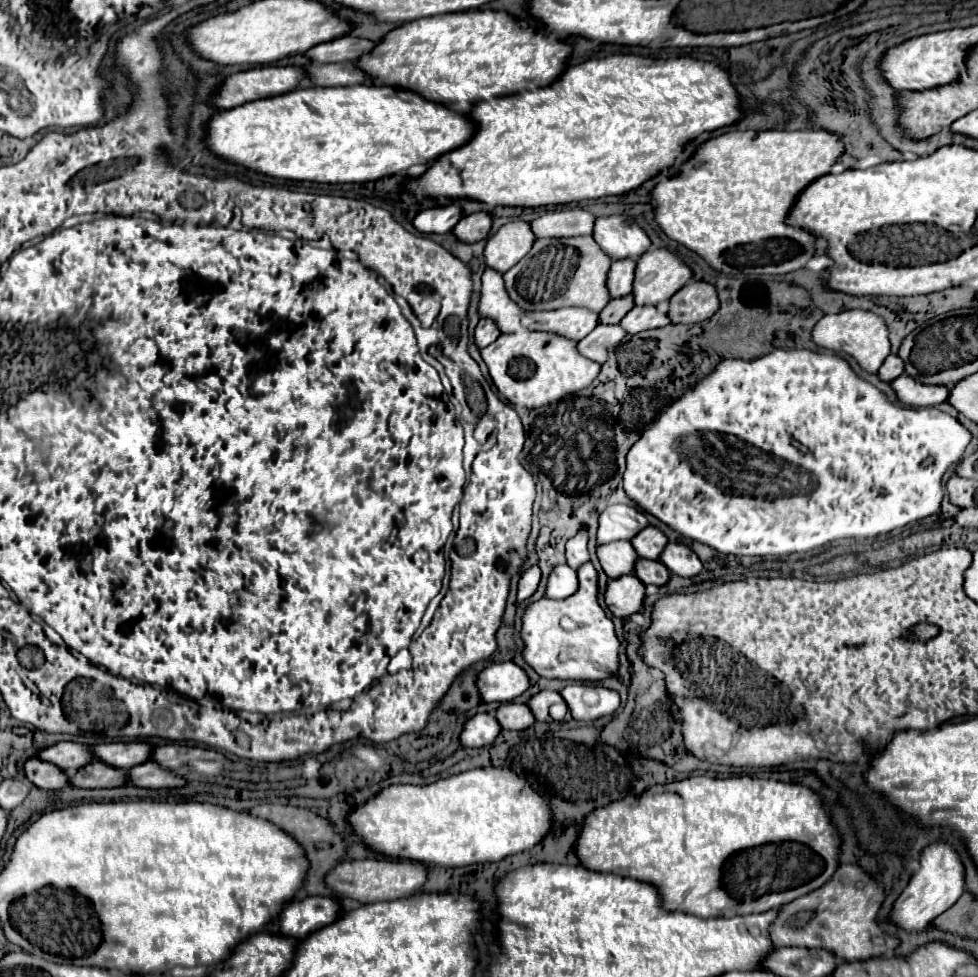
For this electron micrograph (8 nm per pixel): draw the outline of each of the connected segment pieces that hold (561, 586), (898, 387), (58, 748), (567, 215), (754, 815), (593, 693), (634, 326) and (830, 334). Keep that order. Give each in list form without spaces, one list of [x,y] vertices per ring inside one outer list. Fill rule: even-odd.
[[[556,565],[550,573],[550,579],[546,581],[546,597],[550,599],[564,599],[576,593],[578,579],[576,571],[568,565]]]
[[[900,375],[892,381],[892,389],[900,403],[912,407],[932,407],[948,399],[948,389],[940,385],[918,385],[912,377]]]
[[[60,741],[54,743],[46,749],[40,749],[36,755],[36,759],[58,765],[58,769],[62,769],[66,775],[74,775],[80,767],[84,767],[86,763],[92,761],[90,755],[90,747],[88,745],[80,745],[80,743],[72,743],[72,741]]]
[[[568,209],[546,213],[530,223],[536,239],[542,237],[578,237],[592,235],[596,217],[584,209]]]
[[[688,777],[668,785],[658,785],[656,789],[648,787],[640,795],[630,795],[610,805],[604,805],[602,809],[596,809],[594,813],[590,813],[590,817],[586,817],[582,825],[582,833],[578,833],[578,845],[574,845],[574,853],[578,853],[578,861],[584,869],[624,875],[658,887],[658,893],[662,893],[662,901],[666,901],[666,909],[682,909],[682,913],[694,913],[696,917],[736,917],[736,915],[778,909],[780,905],[786,905],[796,897],[802,897],[824,885],[838,867],[838,843],[840,843],[838,833],[830,823],[826,809],[822,807],[822,799],[804,785],[790,785],[774,779],[752,779],[752,777],[732,777],[732,779]]]
[[[566,685],[560,689],[570,713],[578,721],[592,721],[598,717],[612,715],[620,707],[620,695],[600,685]]]
[[[644,305],[644,307],[634,307],[626,313],[626,317],[620,321],[622,329],[626,329],[628,335],[636,335],[640,331],[648,331],[648,329],[658,329],[658,327],[666,327],[670,323],[670,319],[664,313],[658,313],[658,309],[654,305]]]
[[[860,309],[836,313],[836,315],[824,315],[812,329],[812,341],[822,349],[854,357],[858,361],[858,365],[862,369],[866,369],[868,373],[876,373],[880,369],[880,365],[884,363],[886,355],[890,353],[886,323],[878,315],[874,315],[870,311],[860,311]]]

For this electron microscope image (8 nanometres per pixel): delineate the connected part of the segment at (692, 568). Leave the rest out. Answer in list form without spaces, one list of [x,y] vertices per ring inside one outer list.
[[[668,543],[662,551],[660,561],[666,565],[666,569],[670,569],[670,573],[676,573],[680,577],[694,577],[702,571],[698,555],[682,543]]]

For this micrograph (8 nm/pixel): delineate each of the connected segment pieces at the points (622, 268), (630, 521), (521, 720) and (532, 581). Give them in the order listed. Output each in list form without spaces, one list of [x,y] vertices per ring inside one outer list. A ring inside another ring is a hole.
[[[620,259],[610,265],[610,273],[606,277],[606,287],[610,289],[610,299],[624,297],[632,289],[632,279],[634,279],[634,259]]]
[[[610,505],[600,513],[598,543],[610,543],[618,539],[632,539],[638,531],[648,525],[648,519],[642,511],[630,505]]]
[[[502,703],[496,709],[496,721],[500,723],[502,729],[514,729],[522,731],[528,729],[536,719],[528,705],[518,705],[518,703]]]
[[[532,565],[530,569],[526,569],[526,571],[522,573],[522,577],[520,577],[520,581],[518,581],[518,593],[516,593],[518,601],[528,599],[528,597],[536,591],[538,583],[540,583],[540,569],[538,569],[536,565]]]

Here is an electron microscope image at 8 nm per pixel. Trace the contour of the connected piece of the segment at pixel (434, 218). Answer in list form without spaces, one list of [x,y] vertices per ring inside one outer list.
[[[448,205],[448,207],[436,207],[436,209],[426,209],[418,213],[412,221],[416,231],[420,233],[448,233],[462,217],[462,209],[458,205]]]

